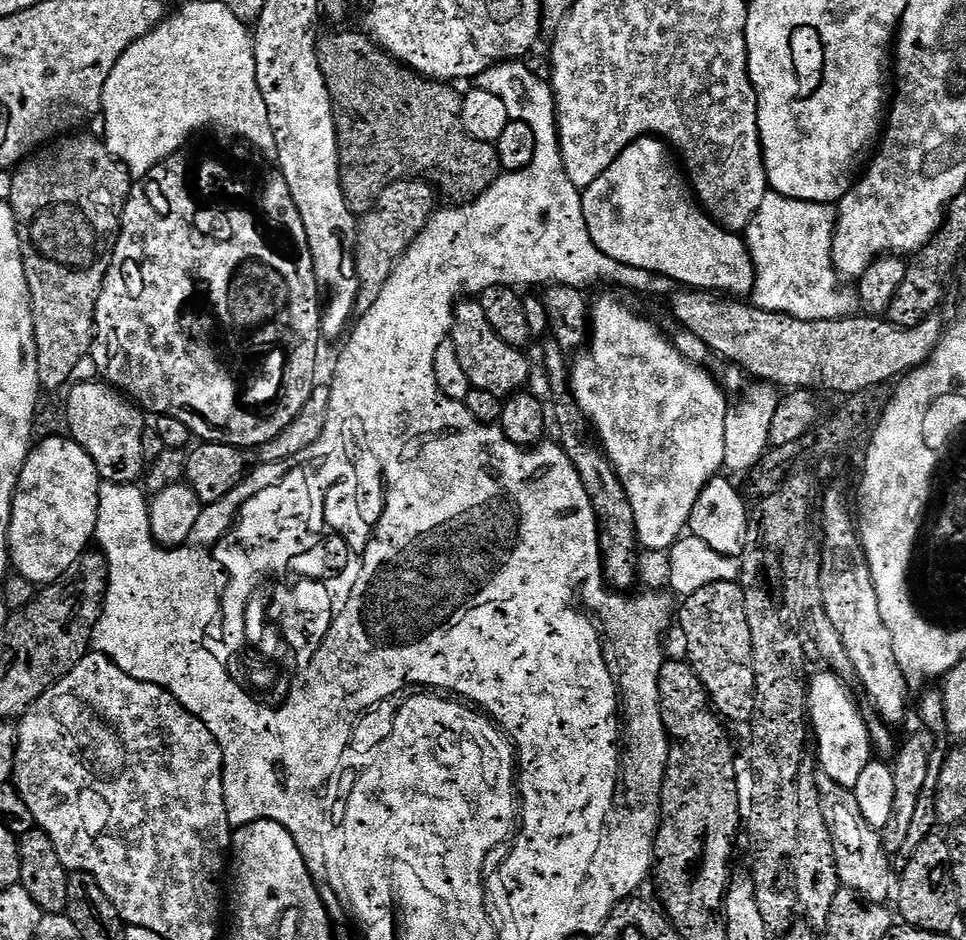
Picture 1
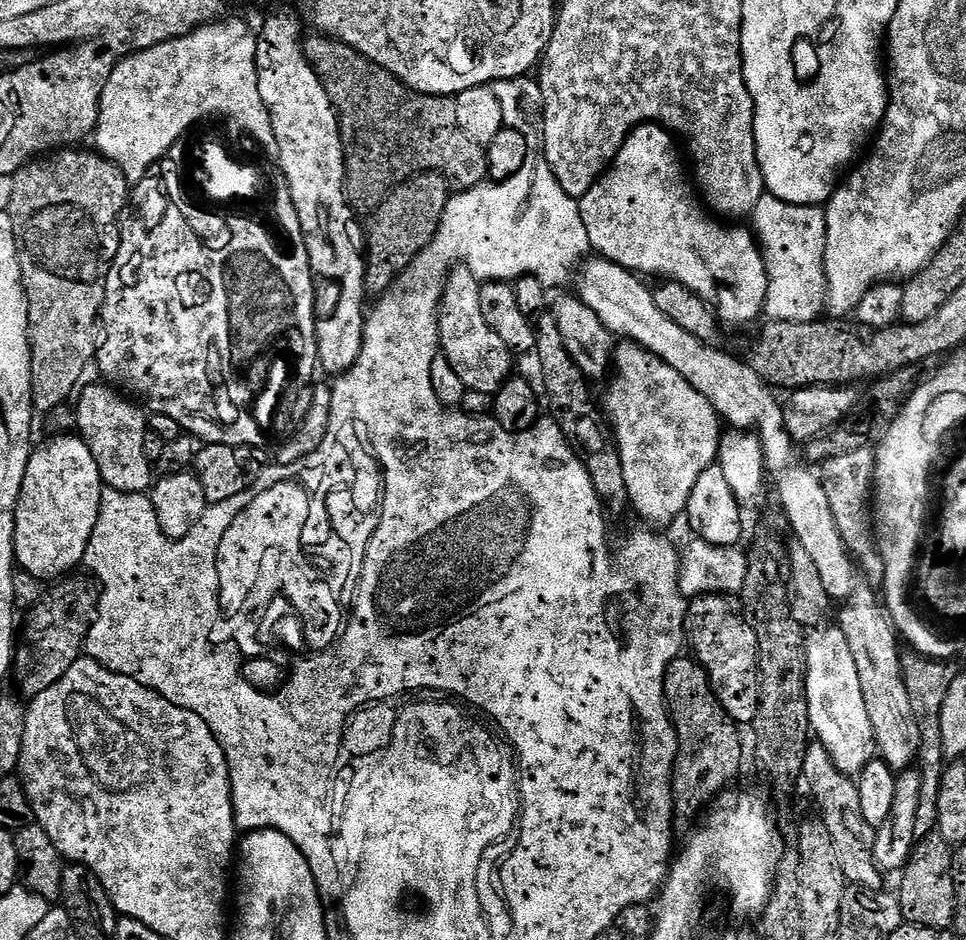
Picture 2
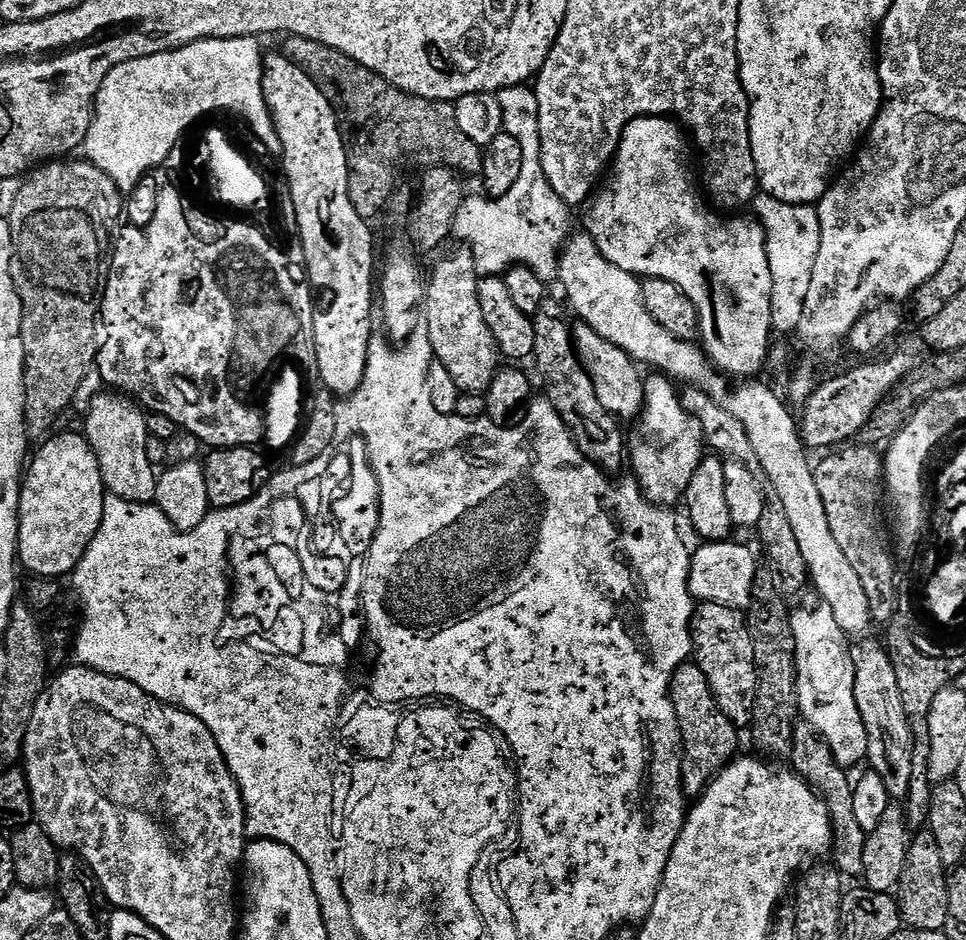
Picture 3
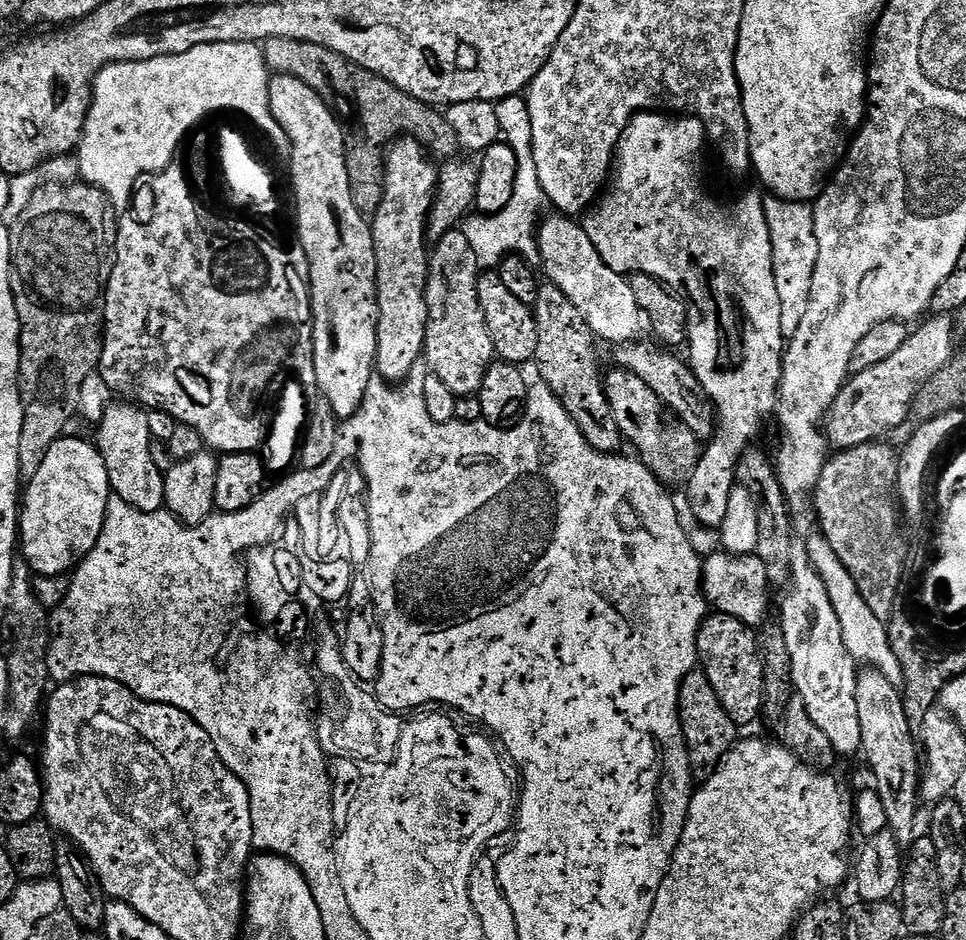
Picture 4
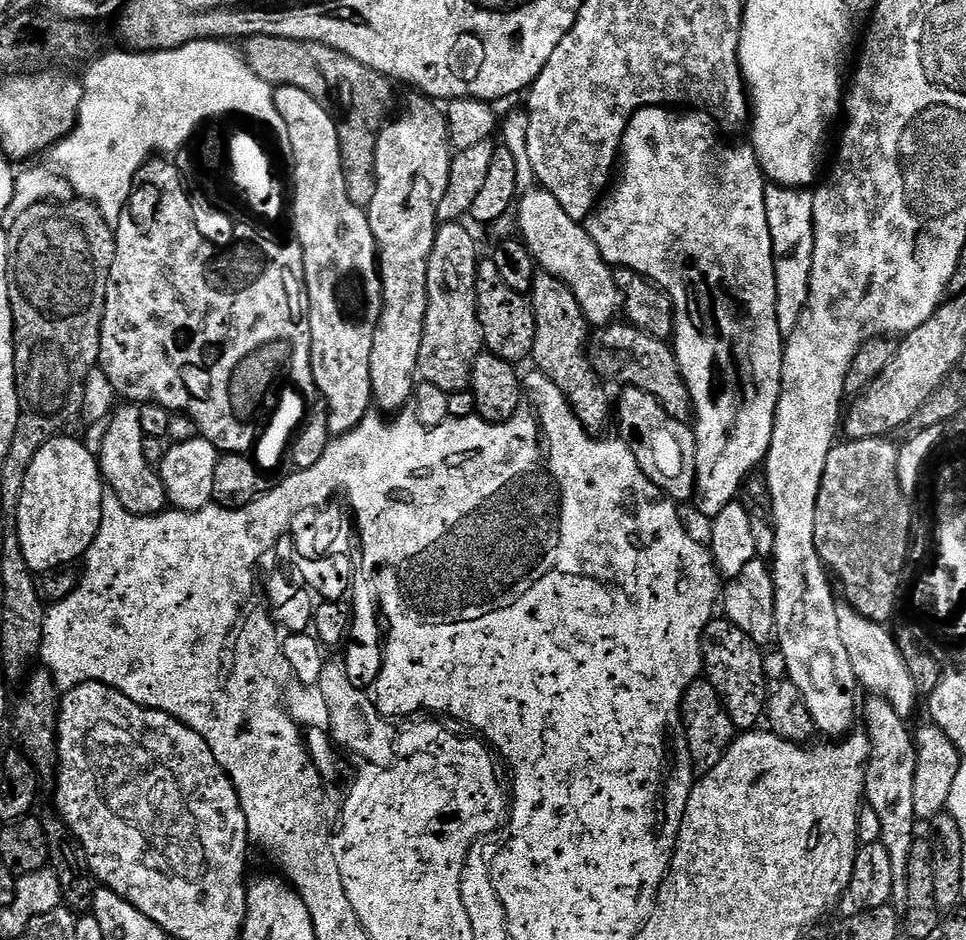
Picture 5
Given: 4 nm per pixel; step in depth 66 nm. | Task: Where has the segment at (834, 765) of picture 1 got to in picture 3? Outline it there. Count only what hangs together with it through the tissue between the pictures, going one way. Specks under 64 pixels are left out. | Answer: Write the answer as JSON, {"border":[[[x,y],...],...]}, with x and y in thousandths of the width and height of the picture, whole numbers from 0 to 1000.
{"border":[[[836,628],[827,635],[828,644],[819,648],[816,661],[820,667],[820,678],[824,688],[824,744],[826,757],[835,769],[840,770],[859,794],[863,806],[875,819],[882,819],[889,809],[899,803],[899,782],[888,749],[884,740],[884,704],[881,703],[880,678],[863,662],[863,649],[843,628]]]}

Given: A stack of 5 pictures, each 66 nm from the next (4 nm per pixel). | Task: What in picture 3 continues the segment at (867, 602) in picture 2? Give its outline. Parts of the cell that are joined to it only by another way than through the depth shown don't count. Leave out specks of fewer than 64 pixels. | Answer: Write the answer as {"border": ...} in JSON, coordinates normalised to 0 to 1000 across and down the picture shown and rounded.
{"border":[[[899,679],[890,687],[881,688],[881,703],[884,704],[884,740],[889,759],[899,782],[899,803],[902,820],[913,828],[920,848],[935,852],[942,840],[942,828],[946,823],[946,781],[938,764],[937,751],[931,737],[930,721],[925,709],[914,686]]]}

